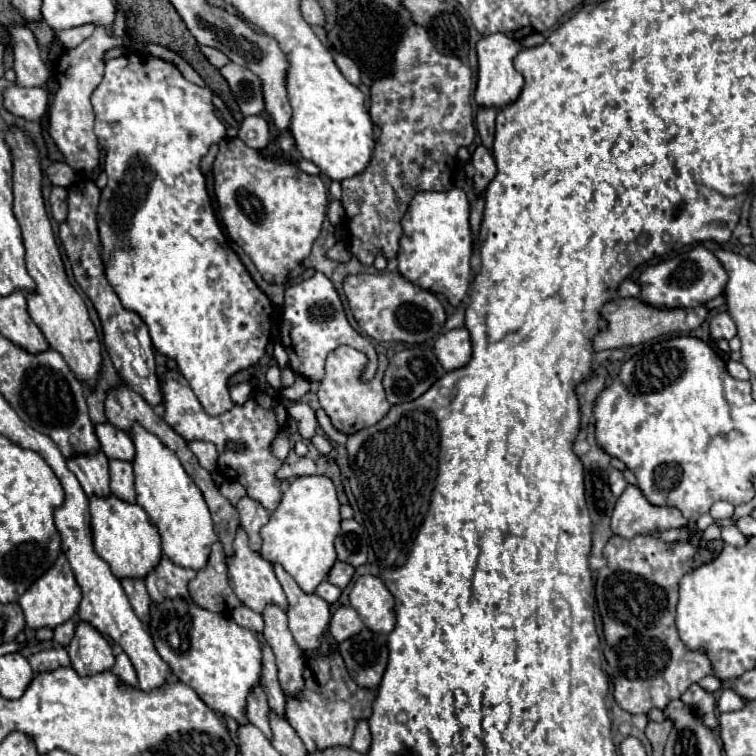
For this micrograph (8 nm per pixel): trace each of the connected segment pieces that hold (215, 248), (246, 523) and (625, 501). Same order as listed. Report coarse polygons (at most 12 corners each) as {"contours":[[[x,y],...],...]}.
{"contours":[[[148,53],[92,93],[104,275],[204,411],[272,303],[200,159],[212,91]],[[250,497],[236,509],[250,549],[262,545],[260,529],[268,523],[266,509]],[[636,485],[618,497],[612,533],[636,537],[686,525],[678,509],[650,505]]]}

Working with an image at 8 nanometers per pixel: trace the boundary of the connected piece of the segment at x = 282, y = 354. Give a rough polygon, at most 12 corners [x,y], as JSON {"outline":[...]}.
{"outline":[[275,343],[273,357],[284,370],[289,363],[288,354],[281,343]]}

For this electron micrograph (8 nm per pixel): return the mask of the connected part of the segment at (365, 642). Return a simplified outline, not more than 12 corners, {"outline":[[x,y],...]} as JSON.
{"outline":[[362,629],[340,643],[350,677],[376,689],[388,663],[384,633]]}

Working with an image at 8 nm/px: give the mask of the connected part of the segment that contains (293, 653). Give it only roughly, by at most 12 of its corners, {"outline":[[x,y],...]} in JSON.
{"outline":[[268,605],[262,635],[276,655],[280,687],[300,699],[304,655],[286,613]]}

